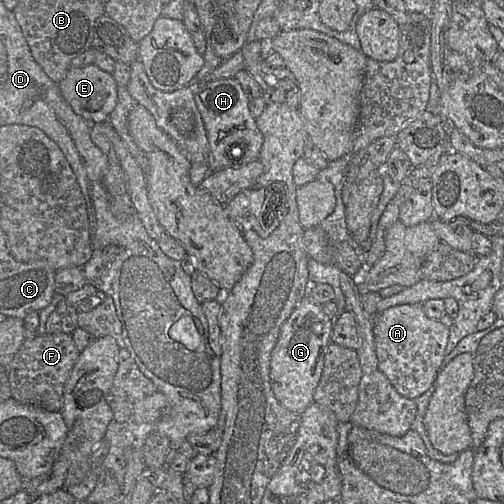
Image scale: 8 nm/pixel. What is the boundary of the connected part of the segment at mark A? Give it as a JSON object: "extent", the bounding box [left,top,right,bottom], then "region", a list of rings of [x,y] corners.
{"extent":[373,304,449,399],"region":[[[422,304],[393,306],[373,316],[373,334],[379,370],[401,396],[416,399],[433,386],[445,357],[449,328],[428,318]]]}

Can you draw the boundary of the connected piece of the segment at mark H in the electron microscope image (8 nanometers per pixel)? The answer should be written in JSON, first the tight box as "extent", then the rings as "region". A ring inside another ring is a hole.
{"extent":[193,78,264,172],"region":[[[235,78],[204,82],[194,86],[193,92],[207,131],[210,146],[208,163],[210,170],[213,172],[228,167],[241,167],[259,159],[264,136],[250,112],[250,99],[245,94],[240,82]],[[235,144],[244,147],[244,154],[239,159],[233,159],[230,156],[230,149]]]}

